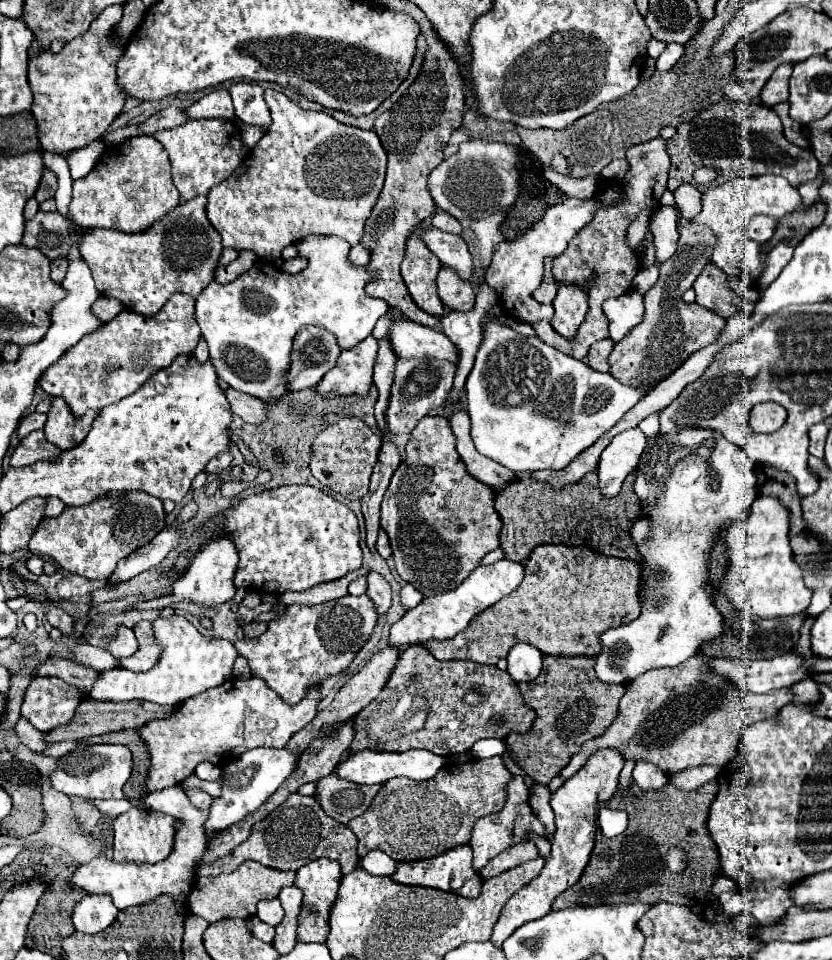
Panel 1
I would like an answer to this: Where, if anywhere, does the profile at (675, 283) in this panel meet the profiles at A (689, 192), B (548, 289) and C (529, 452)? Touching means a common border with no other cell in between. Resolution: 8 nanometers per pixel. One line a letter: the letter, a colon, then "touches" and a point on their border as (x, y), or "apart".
A: touches (685, 218)
B: apart
C: touches (626, 384)

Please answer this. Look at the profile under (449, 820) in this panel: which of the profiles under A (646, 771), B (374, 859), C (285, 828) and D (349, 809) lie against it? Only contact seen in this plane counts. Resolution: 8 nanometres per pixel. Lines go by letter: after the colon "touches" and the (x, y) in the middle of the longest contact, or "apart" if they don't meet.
A: apart
B: touches (382, 852)
C: touches (356, 838)
D: touches (367, 808)

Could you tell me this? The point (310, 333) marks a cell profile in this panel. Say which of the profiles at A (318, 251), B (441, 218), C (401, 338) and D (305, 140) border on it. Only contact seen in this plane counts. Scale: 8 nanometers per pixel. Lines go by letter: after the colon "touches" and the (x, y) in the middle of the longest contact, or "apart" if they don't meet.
A: touches (292, 345)
B: apart
C: apart
D: apart

